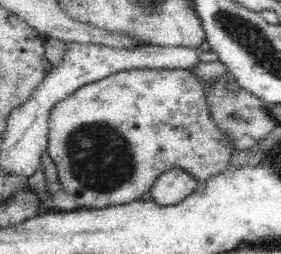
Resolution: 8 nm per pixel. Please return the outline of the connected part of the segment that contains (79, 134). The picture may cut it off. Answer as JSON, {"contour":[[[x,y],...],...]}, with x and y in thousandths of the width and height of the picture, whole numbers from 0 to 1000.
{"contour":[[[466,268],[466,276],[416,283],[349,315],[324,331],[306,331],[267,358],[253,378],[214,394],[181,433],[171,472],[171,583],[164,587],[196,642],[206,677],[206,713],[231,744],[238,764],[253,764],[274,795],[274,811],[320,811],[324,823],[363,823],[381,807],[434,807],[463,799],[470,787],[498,783],[516,756],[530,756],[548,717],[566,701],[573,681],[612,665],[616,657],[644,657],[687,689],[701,717],[744,709],[754,693],[794,677],[811,657],[822,622],[822,598],[783,559],[783,516],[751,465],[733,402],[733,350],[722,346],[715,319],[701,311],[690,283],[669,272],[544,272],[527,268]]]}

